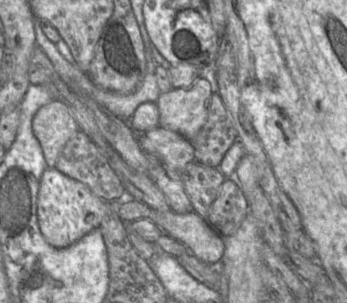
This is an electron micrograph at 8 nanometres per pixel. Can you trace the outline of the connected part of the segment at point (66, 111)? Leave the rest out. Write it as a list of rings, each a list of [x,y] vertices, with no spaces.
[[[54,99],[34,115],[32,131],[41,145],[47,168],[50,168],[55,166],[63,147],[79,131],[79,127],[69,106]]]

